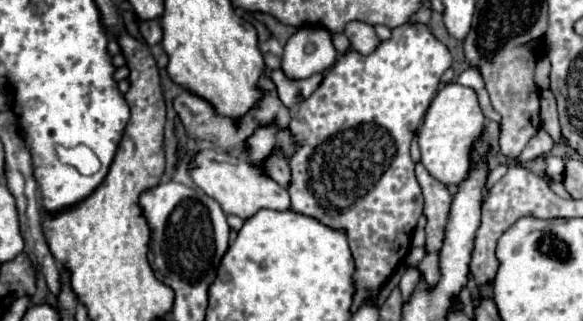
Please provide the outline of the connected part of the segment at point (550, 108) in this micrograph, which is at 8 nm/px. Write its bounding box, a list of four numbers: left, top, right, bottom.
[540,89,564,141]

